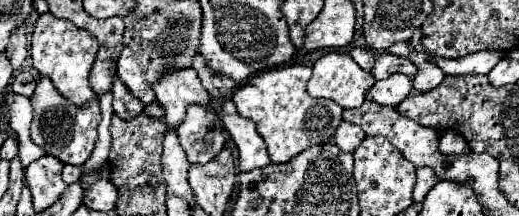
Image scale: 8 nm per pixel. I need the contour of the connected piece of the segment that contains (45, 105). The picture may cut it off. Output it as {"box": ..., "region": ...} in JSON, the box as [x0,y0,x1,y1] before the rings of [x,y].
{"box":[31,78,101,166],"region":[[[39,78],[31,100],[33,100],[33,108],[35,108],[35,116],[33,116],[33,124],[31,124],[31,140],[35,144],[39,144],[41,148],[45,148],[47,154],[59,158],[63,164],[79,164],[79,166],[85,164],[95,148],[97,126],[101,122],[97,98],[93,100],[93,104],[85,104],[85,108],[73,108],[73,104],[69,104],[67,100],[61,100],[61,96],[57,96],[57,92],[55,92],[53,84],[49,84],[49,80]]]}

